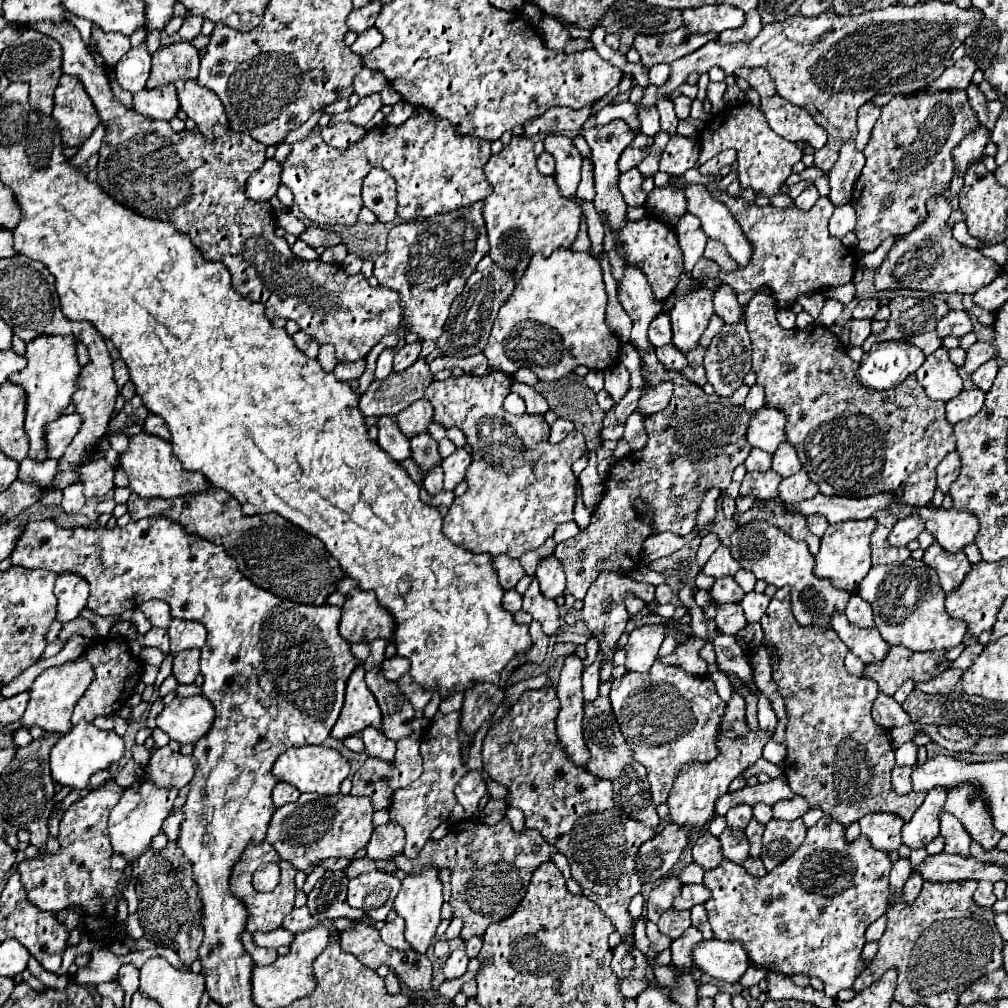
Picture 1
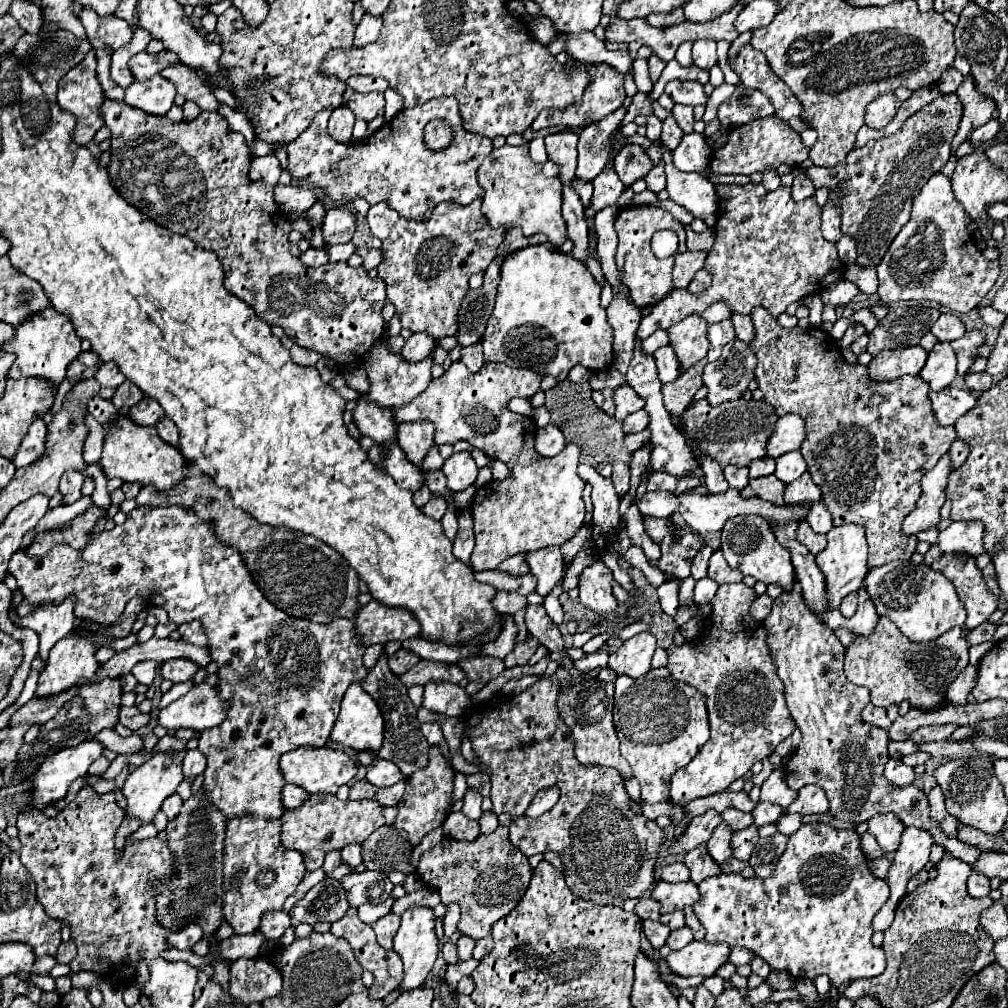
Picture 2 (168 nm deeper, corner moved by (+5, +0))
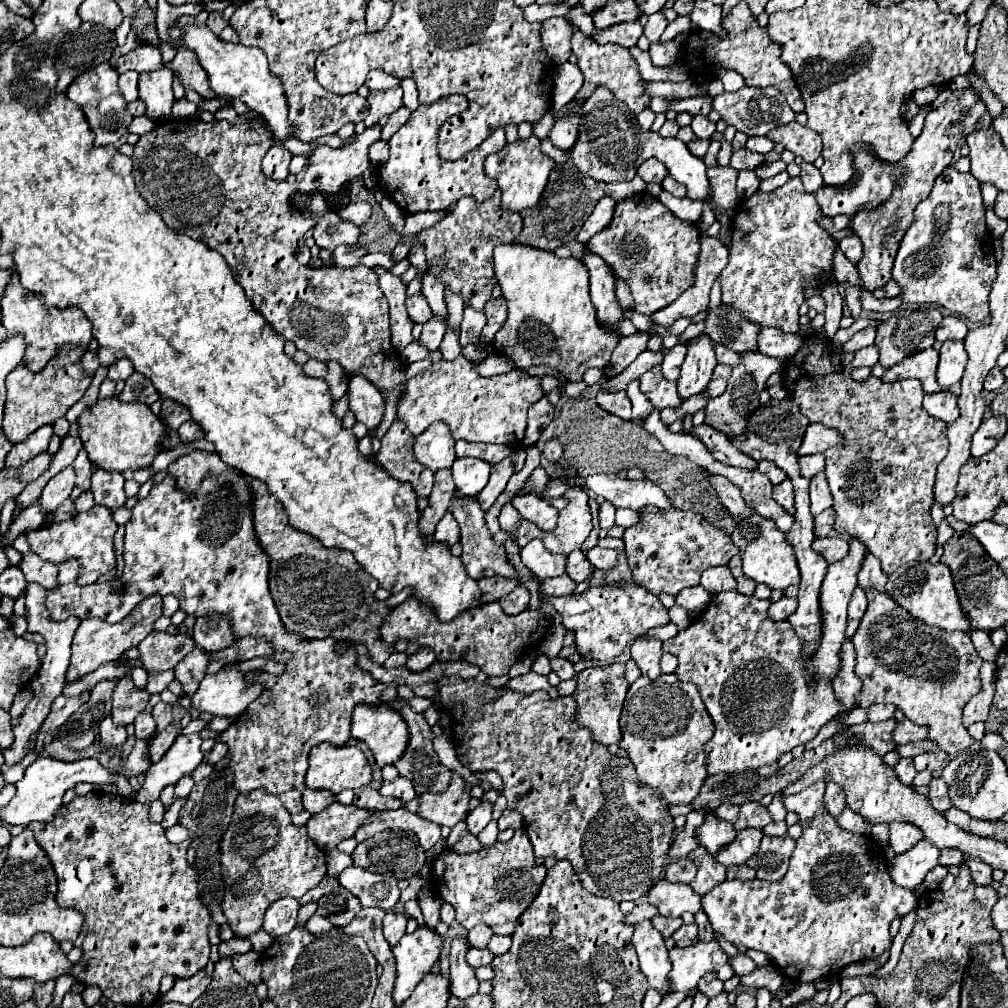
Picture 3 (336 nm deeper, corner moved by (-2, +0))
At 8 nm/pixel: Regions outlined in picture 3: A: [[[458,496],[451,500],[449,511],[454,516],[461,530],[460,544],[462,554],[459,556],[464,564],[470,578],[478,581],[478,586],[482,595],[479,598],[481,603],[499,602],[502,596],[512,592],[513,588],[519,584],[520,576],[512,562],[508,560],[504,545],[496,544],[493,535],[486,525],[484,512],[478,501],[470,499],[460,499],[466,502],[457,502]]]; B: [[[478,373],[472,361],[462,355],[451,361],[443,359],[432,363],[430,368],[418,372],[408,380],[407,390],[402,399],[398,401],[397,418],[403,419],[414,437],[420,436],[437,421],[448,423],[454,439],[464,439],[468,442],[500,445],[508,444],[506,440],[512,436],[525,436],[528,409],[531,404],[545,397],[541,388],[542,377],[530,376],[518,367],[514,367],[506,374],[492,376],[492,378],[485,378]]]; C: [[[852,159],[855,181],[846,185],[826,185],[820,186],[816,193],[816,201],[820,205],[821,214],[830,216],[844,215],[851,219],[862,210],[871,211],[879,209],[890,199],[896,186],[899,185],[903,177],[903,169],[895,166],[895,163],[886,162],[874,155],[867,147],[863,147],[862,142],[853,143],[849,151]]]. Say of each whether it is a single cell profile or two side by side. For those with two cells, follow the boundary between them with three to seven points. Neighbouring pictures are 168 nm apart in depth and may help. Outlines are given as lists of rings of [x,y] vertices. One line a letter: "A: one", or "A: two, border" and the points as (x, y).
A: two, border (478, 581), (481, 578), (492, 576), (501, 576), (518, 581)
B: one
C: one

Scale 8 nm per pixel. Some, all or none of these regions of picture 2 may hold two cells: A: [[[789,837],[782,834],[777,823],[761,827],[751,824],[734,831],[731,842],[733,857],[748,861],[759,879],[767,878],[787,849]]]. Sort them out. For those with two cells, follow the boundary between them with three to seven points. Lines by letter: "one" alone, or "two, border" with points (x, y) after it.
A: two, border (758, 827), (757, 841), (748, 860)

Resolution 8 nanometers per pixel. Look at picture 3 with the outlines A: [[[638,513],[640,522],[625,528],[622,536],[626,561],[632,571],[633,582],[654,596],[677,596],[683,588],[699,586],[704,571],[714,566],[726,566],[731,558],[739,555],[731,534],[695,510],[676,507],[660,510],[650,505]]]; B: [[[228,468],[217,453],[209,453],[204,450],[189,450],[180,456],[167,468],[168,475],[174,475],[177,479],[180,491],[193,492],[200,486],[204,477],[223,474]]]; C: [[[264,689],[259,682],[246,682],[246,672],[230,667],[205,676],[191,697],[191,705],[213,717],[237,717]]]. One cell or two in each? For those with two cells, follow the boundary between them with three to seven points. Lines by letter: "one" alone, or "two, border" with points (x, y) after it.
A: one
B: one
C: one

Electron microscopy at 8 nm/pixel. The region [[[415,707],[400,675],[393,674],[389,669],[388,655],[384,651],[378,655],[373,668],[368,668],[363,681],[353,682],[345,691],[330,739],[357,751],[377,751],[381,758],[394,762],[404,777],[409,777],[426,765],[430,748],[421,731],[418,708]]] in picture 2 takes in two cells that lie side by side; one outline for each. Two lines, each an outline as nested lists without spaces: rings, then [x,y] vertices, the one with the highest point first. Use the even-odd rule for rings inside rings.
[[[385,651],[378,655],[377,663],[374,663],[373,668],[368,668],[360,684],[366,694],[376,702],[384,720],[384,738],[377,754],[394,762],[404,777],[411,776],[414,771],[426,765],[430,743],[421,731],[421,724],[417,719],[418,708],[412,703],[407,687],[402,685],[400,675],[393,674],[389,669],[388,655]]]
[[[353,682],[345,691],[330,739],[357,751],[379,751],[383,738],[384,720],[379,707],[360,682]]]

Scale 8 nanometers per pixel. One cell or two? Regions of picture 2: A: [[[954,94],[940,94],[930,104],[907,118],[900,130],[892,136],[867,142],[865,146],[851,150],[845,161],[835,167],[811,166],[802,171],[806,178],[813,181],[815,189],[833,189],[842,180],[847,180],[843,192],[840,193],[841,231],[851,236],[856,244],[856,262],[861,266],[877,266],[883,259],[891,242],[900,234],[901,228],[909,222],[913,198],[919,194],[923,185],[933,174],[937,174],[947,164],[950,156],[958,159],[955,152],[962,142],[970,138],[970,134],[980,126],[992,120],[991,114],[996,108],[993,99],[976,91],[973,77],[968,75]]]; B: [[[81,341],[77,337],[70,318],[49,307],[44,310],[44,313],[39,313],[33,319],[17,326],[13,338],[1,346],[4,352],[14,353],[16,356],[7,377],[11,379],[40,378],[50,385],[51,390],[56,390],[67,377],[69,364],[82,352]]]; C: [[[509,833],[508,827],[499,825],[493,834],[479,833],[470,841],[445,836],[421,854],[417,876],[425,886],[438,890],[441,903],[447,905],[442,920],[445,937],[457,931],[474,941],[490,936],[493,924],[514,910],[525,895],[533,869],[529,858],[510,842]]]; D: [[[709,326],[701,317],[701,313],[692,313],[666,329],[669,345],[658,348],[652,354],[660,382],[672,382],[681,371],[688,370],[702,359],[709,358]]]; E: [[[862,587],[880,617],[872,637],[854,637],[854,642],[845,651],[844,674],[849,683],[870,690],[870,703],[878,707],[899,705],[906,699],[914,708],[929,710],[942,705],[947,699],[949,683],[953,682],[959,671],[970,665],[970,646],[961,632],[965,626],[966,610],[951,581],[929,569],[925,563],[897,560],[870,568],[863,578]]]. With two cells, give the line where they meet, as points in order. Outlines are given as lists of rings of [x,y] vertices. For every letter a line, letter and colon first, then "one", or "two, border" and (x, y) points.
A: two, border (955, 93), (957, 100), (961, 104), (961, 117), (950, 142), (950, 153), (952, 155)
B: one
C: two, border (447, 905), (453, 903), (459, 907), (458, 930)
D: two, border (669, 345), (672, 347), (682, 370)
E: two, border (880, 617), (889, 619), (913, 642), (929, 641), (954, 625), (962, 628)

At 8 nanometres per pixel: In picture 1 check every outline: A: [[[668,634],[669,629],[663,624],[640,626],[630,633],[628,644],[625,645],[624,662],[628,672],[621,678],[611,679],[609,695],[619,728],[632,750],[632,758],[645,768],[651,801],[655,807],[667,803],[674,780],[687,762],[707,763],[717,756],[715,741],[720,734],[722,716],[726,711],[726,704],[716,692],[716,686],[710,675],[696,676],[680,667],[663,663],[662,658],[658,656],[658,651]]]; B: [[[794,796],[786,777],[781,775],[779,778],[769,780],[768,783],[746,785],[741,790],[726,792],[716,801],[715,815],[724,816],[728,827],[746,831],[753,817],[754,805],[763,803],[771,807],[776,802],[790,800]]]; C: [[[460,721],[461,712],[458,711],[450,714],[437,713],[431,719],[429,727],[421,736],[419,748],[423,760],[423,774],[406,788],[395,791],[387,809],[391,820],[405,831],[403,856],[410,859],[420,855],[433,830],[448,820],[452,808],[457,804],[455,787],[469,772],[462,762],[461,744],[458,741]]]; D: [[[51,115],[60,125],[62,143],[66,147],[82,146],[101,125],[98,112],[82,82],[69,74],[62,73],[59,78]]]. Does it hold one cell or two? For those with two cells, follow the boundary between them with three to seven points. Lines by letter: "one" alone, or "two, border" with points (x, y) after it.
A: two, border (659, 658), (644, 672), (628, 671)
B: two, border (753, 806), (738, 803), (730, 807), (724, 814), (725, 816)
C: one
D: one

